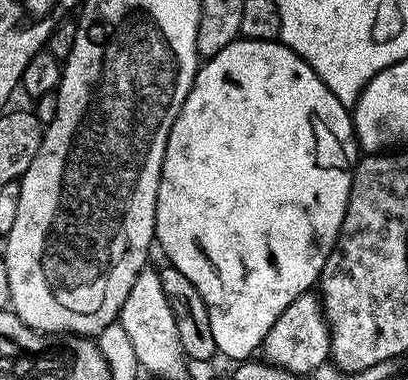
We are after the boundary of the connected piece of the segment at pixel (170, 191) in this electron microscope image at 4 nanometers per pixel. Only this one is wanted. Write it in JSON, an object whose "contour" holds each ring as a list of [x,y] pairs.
{"contour":[[[238,39],[229,43],[217,55],[206,58],[195,72],[195,82],[169,131],[169,143],[165,143],[165,159],[161,167],[161,183],[157,187],[157,215],[155,216],[155,241],[168,257],[170,268],[181,271],[201,295],[209,311],[209,327],[213,327],[213,343],[220,354],[238,363],[256,356],[269,331],[277,323],[281,311],[293,303],[302,293],[310,293],[323,276],[323,268],[329,255],[335,250],[335,240],[345,219],[345,211],[351,194],[351,175],[361,156],[355,140],[355,127],[348,106],[342,105],[325,87],[325,83],[282,41],[249,41]]]}

